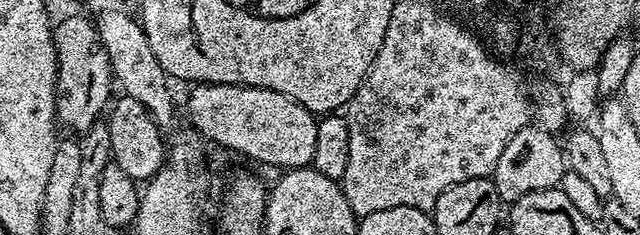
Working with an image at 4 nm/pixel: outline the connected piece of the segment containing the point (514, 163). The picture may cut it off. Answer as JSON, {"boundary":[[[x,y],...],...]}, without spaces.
{"boundary":[[[529,124],[505,144],[505,152],[501,152],[501,160],[497,160],[497,168],[493,181],[500,198],[510,204],[521,200],[529,192],[554,190],[560,185],[563,175],[569,170],[564,147],[554,133],[543,130],[538,124]]]}

